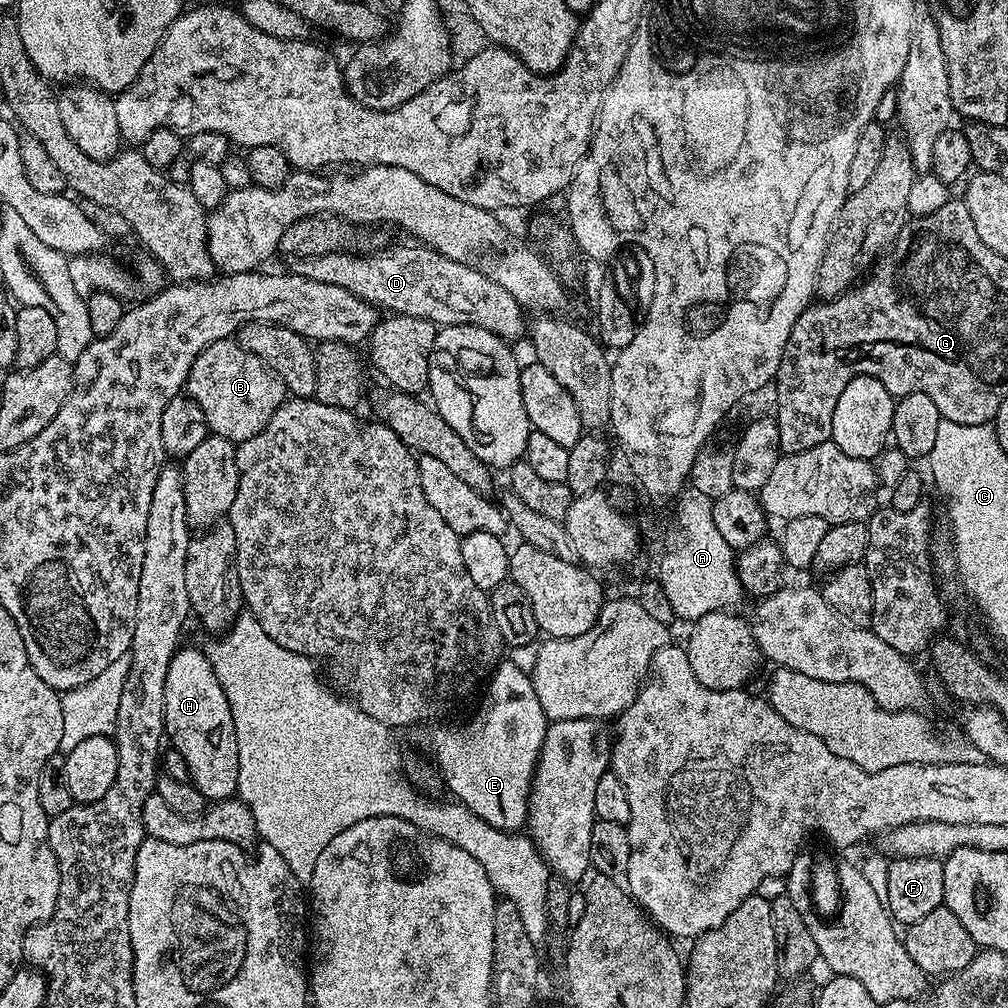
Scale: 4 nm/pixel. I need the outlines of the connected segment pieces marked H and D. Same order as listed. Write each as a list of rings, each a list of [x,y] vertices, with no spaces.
[[[181,647],[176,657],[170,662],[164,687],[166,702],[164,703],[164,731],[167,743],[182,758],[186,758],[188,780],[204,795],[205,801],[230,800],[237,795],[238,786],[238,738],[234,730],[234,714],[230,714],[230,702],[226,702],[226,694],[218,682],[208,661],[207,651],[196,648]]]
[[[415,246],[416,248],[388,248],[385,252],[376,252],[373,256],[351,256],[348,250],[339,252],[327,252],[321,256],[310,258],[296,258],[291,261],[291,271],[297,276],[305,276],[314,282],[326,282],[330,286],[342,286],[342,290],[350,290],[358,298],[362,298],[367,304],[377,309],[387,310],[392,314],[413,316],[414,318],[426,318],[437,326],[449,324],[469,324],[485,328],[501,336],[503,340],[516,342],[520,335],[525,335],[526,320],[524,324],[525,309],[510,294],[510,290],[502,290],[498,282],[490,282],[486,274],[482,274],[473,268],[467,268],[462,262],[454,262],[442,254],[438,254],[433,248]]]

